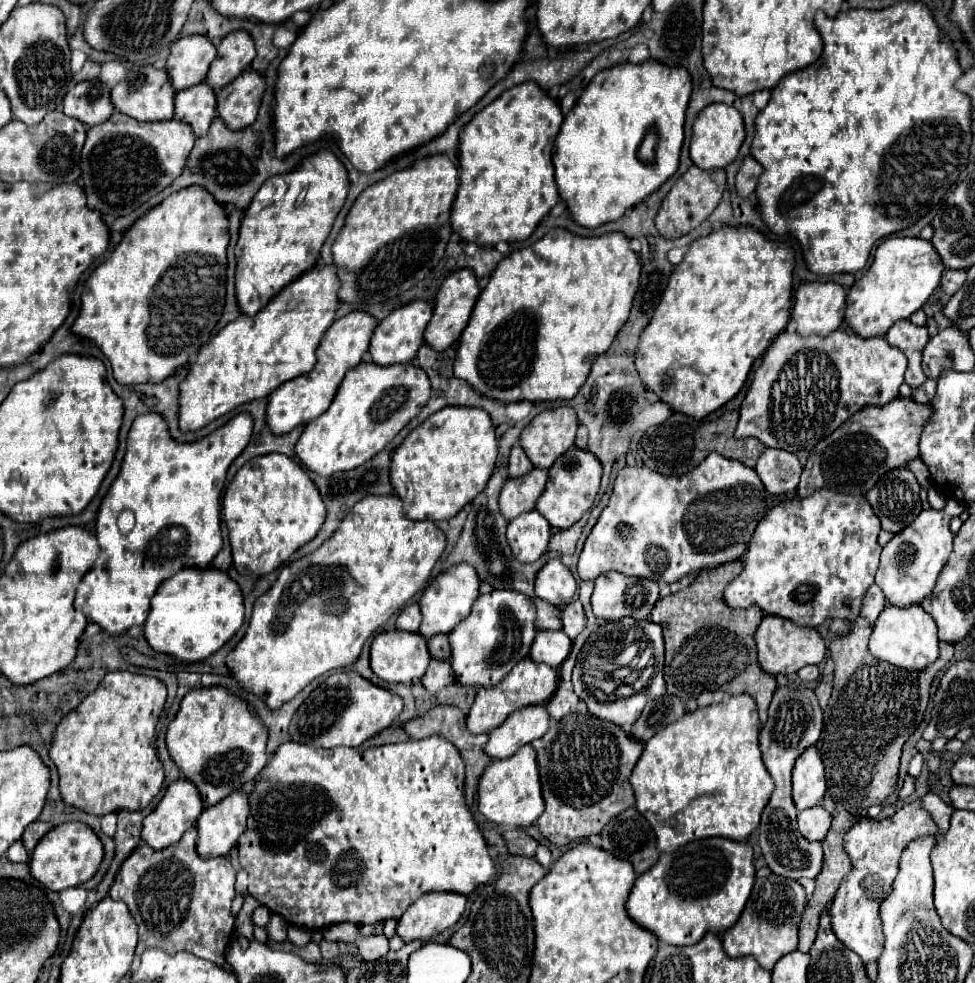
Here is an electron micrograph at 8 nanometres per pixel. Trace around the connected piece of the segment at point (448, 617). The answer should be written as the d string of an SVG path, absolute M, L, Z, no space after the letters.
M460 563L460 565L454 565L450 567L448 571L440 573L422 593L420 597L420 611L422 611L422 623L420 623L420 629L418 633L426 639L438 635L438 633L450 633L464 617L468 617L470 609L472 609L472 603L476 601L476 597L480 595L478 593L478 587L480 587L480 579L476 575L476 571L472 569L472 565L466 565L466 563Z

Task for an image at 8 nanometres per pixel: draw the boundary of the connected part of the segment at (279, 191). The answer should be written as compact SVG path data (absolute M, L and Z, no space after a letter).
M318 151L316 155L304 159L304 163L296 169L296 173L276 175L270 177L262 187L260 193L252 199L252 205L244 211L242 225L240 225L240 237L236 243L236 301L240 307L240 313L244 315L256 315L268 301L284 289L284 285L292 283L296 277L306 273L316 265L316 259L320 257L320 247L326 241L334 219L338 211L344 205L346 193L348 193L350 181L344 165L338 161L338 157L330 151Z

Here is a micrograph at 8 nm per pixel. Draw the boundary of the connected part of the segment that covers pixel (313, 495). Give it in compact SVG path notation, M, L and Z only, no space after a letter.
M268 453L248 461L228 485L222 499L222 519L228 527L232 563L238 573L262 577L278 569L294 551L314 539L326 517L326 507L306 471L290 457Z

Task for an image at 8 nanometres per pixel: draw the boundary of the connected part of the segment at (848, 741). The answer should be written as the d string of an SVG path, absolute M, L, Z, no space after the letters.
M858 619L850 635L838 637L830 643L830 655L834 661L834 691L824 711L824 729L816 749L826 765L828 791L822 807L832 815L832 827L822 841L824 865L820 877L816 877L816 891L808 899L804 921L800 923L798 949L804 953L808 953L814 943L820 913L828 909L836 889L850 869L850 859L842 847L842 837L850 825L864 817L868 807L880 805L894 793L902 745L924 719L930 695L926 685L932 683L936 671L950 663L954 653L950 643L940 643L940 657L924 669L924 673L908 673L906 669L896 669L894 665L872 657L868 651L870 629L872 625L868 625L868 621Z

